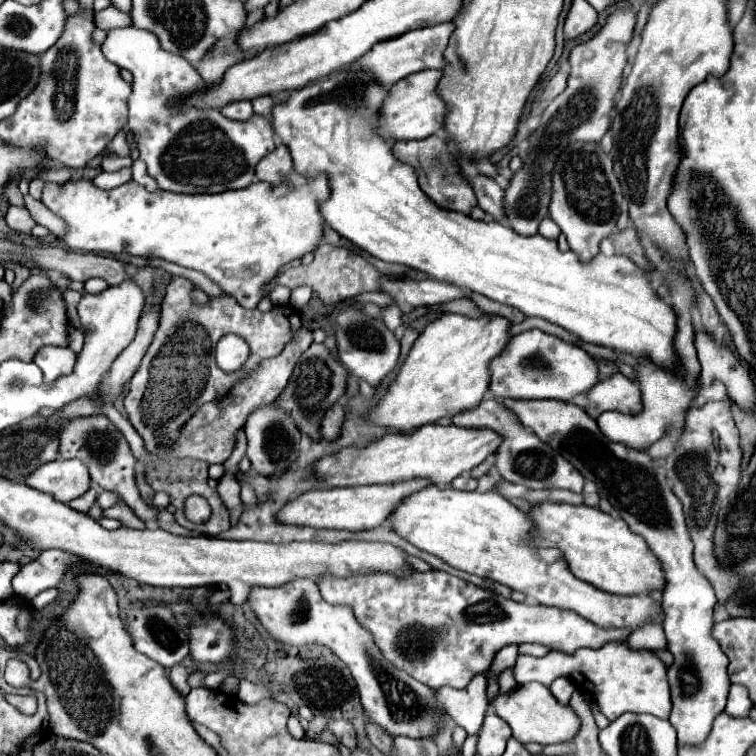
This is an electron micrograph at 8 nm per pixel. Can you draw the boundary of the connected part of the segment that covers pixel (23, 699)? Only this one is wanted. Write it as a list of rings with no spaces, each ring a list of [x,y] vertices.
[[[9,694],[6,696],[7,701],[16,706],[21,712],[34,712],[37,709],[37,699],[34,696],[19,696]]]

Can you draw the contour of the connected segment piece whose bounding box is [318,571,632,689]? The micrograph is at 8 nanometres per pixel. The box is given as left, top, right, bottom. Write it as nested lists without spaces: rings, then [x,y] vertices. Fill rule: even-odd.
[[[414,571],[414,573],[410,573],[410,577],[394,577],[394,575],[366,575],[366,577],[362,577],[362,579],[358,579],[358,577],[350,577],[350,579],[330,579],[330,575],[326,575],[326,577],[322,577],[322,579],[318,579],[318,589],[320,589],[320,593],[322,593],[322,599],[326,601],[326,603],[330,603],[330,605],[348,605],[352,611],[354,611],[354,615],[356,615],[356,619],[358,619],[358,623],[372,635],[372,639],[374,639],[374,643],[378,645],[378,649],[382,651],[382,655],[384,655],[384,659],[388,659],[396,669],[402,669],[402,671],[406,671],[408,675],[412,675],[416,681],[420,681],[420,683],[424,683],[424,685],[428,685],[428,687],[432,687],[432,689],[440,689],[440,687],[444,687],[444,685],[448,685],[448,687],[456,687],[456,689],[464,689],[468,683],[470,683],[470,679],[474,677],[474,675],[478,675],[478,673],[486,673],[488,671],[488,667],[492,665],[492,661],[494,661],[494,655],[504,647],[504,645],[510,645],[510,643],[542,643],[542,645],[548,645],[550,649],[558,649],[558,651],[564,651],[564,653],[570,653],[570,651],[576,651],[578,647],[602,647],[606,641],[626,641],[628,637],[630,637],[630,629],[616,629],[616,627],[608,627],[608,629],[604,629],[604,627],[598,627],[598,625],[594,625],[594,623],[590,623],[588,619],[584,619],[584,617],[580,617],[578,613],[574,613],[574,611],[564,611],[564,609],[558,609],[558,607],[544,607],[544,605],[528,605],[528,603],[516,603],[516,601],[512,601],[512,599],[504,599],[504,597],[500,597],[500,595],[496,595],[496,593],[492,593],[492,591],[486,591],[486,589],[480,589],[480,587],[474,587],[474,585],[470,585],[470,583],[466,583],[464,579],[458,579],[458,577],[454,577],[454,575],[448,575],[448,573],[444,573],[444,571],[428,571],[428,573],[420,573],[420,571]]]

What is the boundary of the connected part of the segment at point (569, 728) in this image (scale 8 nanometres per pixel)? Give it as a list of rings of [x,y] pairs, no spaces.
[[[526,683],[526,685],[518,685],[516,689],[508,691],[508,693],[498,693],[492,701],[490,701],[492,709],[496,711],[496,715],[500,719],[504,719],[510,729],[512,735],[516,739],[520,739],[522,743],[560,743],[560,741],[570,741],[574,737],[574,731],[578,731],[578,723],[580,719],[574,715],[574,711],[570,711],[570,707],[560,705],[554,695],[548,691],[548,687],[544,687],[542,683]]]

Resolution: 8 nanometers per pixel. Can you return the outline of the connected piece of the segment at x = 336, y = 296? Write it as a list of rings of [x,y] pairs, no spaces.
[[[320,245],[314,251],[314,261],[310,265],[298,265],[298,267],[290,267],[288,271],[276,275],[276,279],[272,283],[268,283],[266,291],[274,287],[274,283],[286,285],[288,289],[294,289],[298,285],[310,285],[320,299],[324,301],[324,305],[334,305],[338,301],[356,297],[360,293],[368,293],[368,291],[380,291],[380,273],[366,263],[360,255],[348,251],[348,249],[338,249],[332,245]]]

